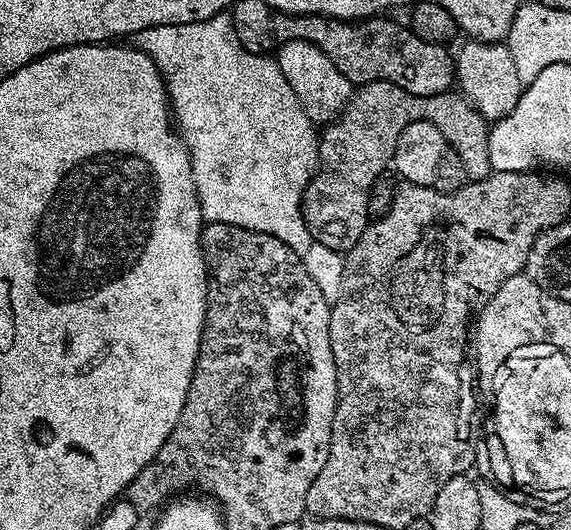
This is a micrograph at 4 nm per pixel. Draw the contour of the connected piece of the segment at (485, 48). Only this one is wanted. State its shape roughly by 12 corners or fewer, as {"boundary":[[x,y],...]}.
{"boundary":[[467,40],[454,59],[459,92],[489,123],[525,87],[507,44]]}

